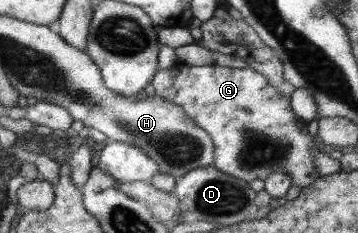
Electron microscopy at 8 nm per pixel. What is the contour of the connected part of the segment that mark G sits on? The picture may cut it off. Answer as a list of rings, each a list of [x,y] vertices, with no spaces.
[[[177,62],[168,69],[156,71],[151,80],[155,94],[177,104],[194,122],[200,126],[214,142],[213,168],[246,182],[256,178],[266,180],[272,173],[290,175],[291,186],[306,188],[318,177],[314,168],[314,142],[307,128],[298,128],[297,116],[294,114],[288,97],[281,95],[267,78],[253,68],[242,66],[188,66]]]

